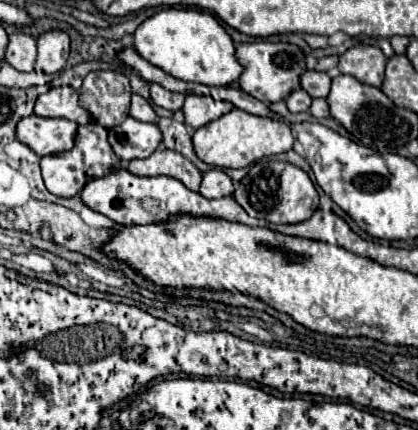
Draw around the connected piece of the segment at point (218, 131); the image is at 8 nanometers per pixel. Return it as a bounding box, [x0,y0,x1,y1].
[193,109,295,169]

